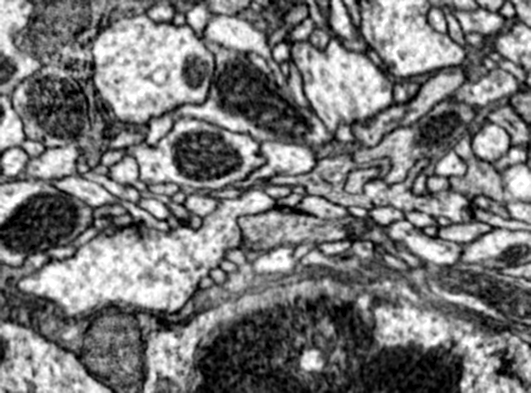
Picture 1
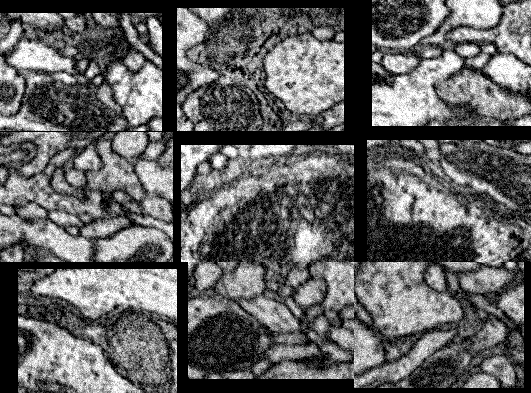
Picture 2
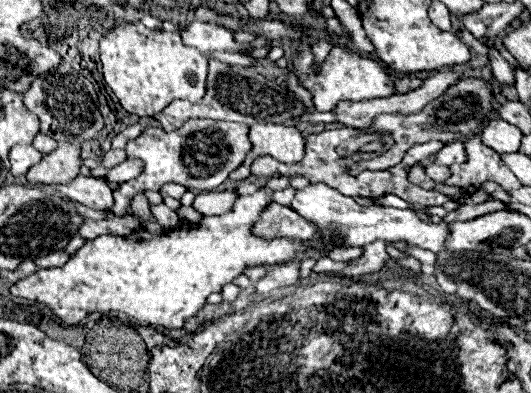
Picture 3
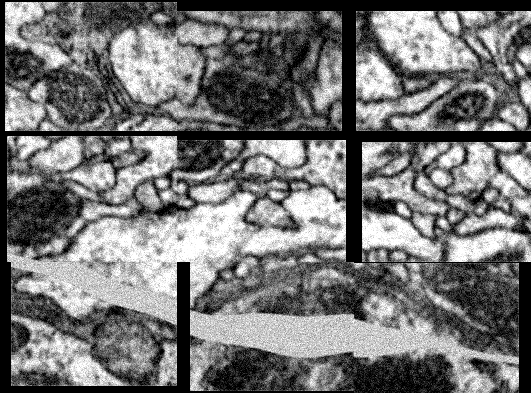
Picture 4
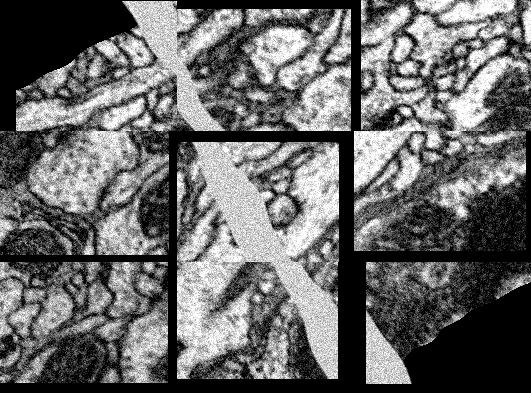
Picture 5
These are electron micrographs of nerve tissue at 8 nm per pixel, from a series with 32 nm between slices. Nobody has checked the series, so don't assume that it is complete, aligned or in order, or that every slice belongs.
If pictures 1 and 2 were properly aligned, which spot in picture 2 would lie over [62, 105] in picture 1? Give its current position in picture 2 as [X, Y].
[232, 105]

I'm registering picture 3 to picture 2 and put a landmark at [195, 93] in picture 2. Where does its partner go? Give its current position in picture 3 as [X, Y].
[34, 78]

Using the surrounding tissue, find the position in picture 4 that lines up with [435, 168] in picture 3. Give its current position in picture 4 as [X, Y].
[439, 172]

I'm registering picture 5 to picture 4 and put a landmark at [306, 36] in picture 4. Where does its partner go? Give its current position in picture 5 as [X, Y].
[218, 46]

